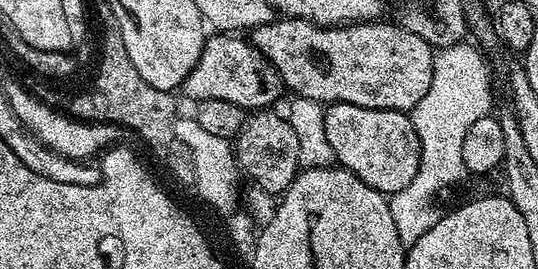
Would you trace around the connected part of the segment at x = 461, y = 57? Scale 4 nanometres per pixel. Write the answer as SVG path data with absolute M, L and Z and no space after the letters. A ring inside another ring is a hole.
M468 41L455 43L453 47L439 48L434 54L434 77L430 81L430 89L410 112L420 142L420 168L418 173L414 173L414 181L410 181L406 190L388 199L394 225L398 225L398 237L405 248L413 247L418 237L422 237L426 229L440 220L442 208L435 203L436 195L466 178L462 141L470 125L474 125L478 117L493 110L488 63L475 49Z

